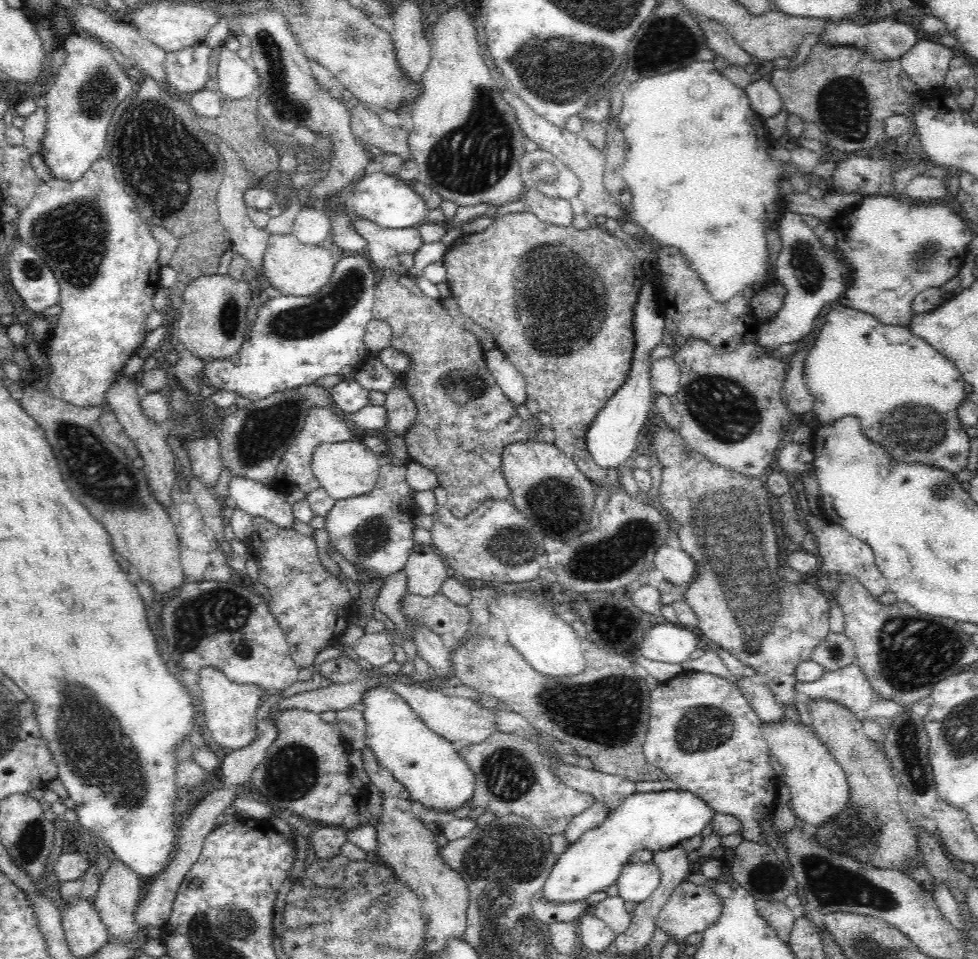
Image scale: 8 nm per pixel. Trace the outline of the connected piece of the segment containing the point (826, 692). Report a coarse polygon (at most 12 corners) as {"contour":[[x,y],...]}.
{"contour":[[858,664],[794,682],[804,701],[832,701],[853,713],[880,695]]}

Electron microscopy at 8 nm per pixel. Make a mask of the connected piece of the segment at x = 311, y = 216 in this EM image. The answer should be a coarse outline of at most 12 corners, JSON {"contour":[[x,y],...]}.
{"contour":[[302,207],[293,224],[296,238],[318,246],[330,237],[325,211]]}

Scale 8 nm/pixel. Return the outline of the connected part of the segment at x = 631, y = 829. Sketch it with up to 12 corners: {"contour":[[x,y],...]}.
{"contour":[[682,789],[630,794],[557,857],[541,896],[582,900],[626,858],[700,835],[715,811]]}

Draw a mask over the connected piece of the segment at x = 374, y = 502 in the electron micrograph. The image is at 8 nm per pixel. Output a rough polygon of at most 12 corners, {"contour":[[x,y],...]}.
{"contour":[[406,465],[324,516],[327,553],[364,581],[404,568],[414,546]]}

